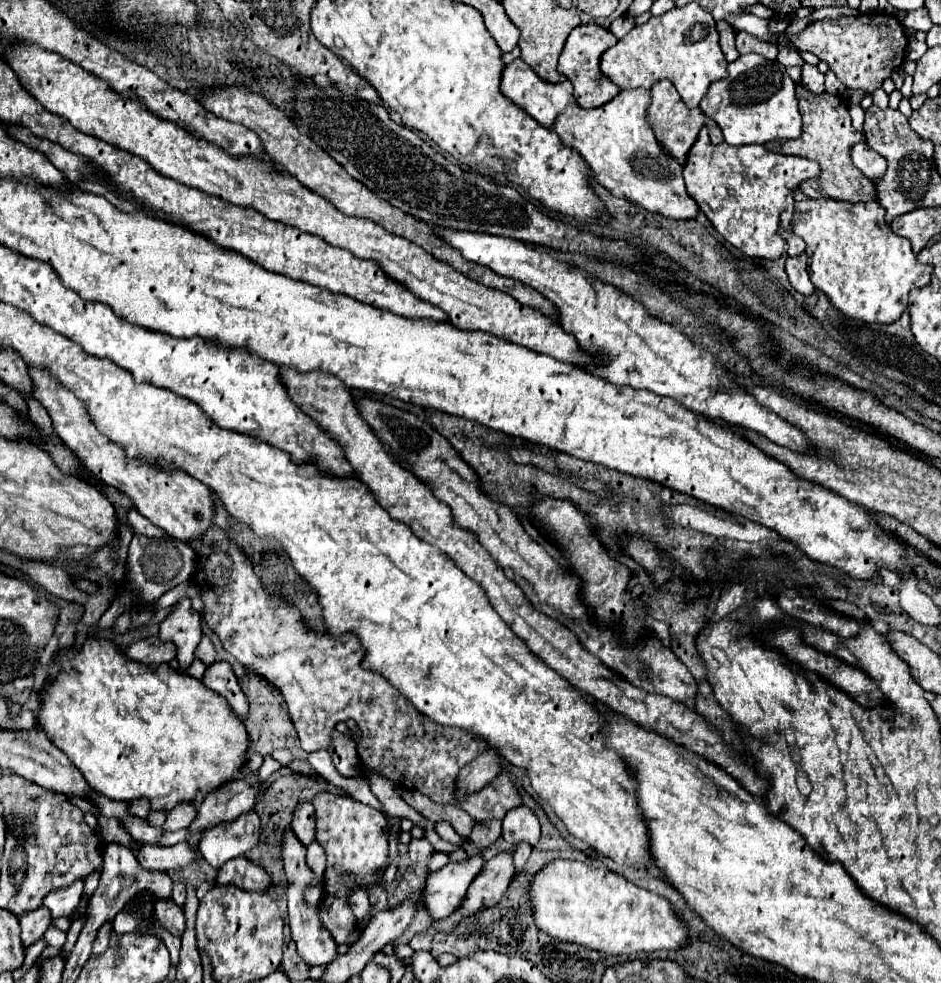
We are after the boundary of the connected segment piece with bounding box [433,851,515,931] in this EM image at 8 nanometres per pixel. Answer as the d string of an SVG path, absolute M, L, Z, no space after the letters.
M503 851L497 853L493 859L489 859L483 865L483 871L475 877L475 883L471 883L471 891L467 891L467 899L463 901L463 911L455 911L451 919L441 919L439 923L435 921L435 929L439 931L451 931L463 917L469 913L475 913L483 907L493 907L501 901L505 895L511 879L515 875L515 865L513 865L513 853Z

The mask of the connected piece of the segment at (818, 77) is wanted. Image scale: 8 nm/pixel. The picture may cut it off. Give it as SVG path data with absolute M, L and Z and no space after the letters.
M805 62L802 69L802 85L805 85L807 89L813 91L813 93L821 93L825 90L825 75L819 72L816 66Z

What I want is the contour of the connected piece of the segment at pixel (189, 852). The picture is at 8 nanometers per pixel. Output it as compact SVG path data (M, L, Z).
M181 841L173 847L151 847L147 843L139 843L137 861L143 869L149 871L169 871L175 867L193 865L197 861L197 849L191 849L187 841Z

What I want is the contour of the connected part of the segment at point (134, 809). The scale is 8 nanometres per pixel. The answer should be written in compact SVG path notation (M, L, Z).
M137 799L131 801L131 813L137 817L147 817L151 811L151 801L149 799Z

